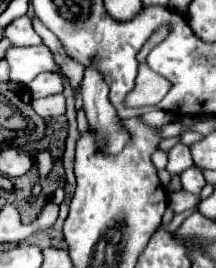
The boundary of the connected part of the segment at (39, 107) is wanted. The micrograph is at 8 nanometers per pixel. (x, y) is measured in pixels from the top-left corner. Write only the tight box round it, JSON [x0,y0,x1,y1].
[32,95,66,117]

